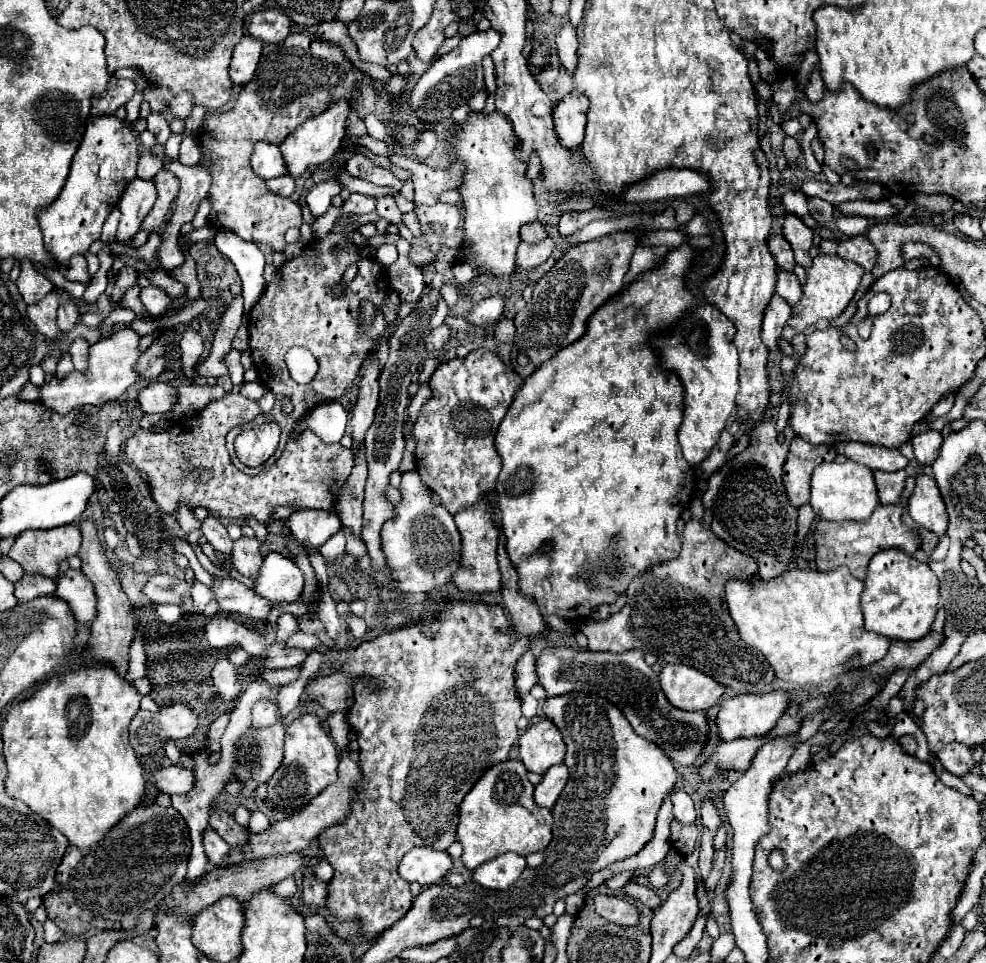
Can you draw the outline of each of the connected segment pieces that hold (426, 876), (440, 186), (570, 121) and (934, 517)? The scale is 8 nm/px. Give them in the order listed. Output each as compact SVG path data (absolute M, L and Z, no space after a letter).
M414 848L410 850L400 866L398 874L408 882L418 882L422 886L432 886L452 868L452 858L446 850L432 848Z
M454 160L446 168L430 168L414 164L404 164L412 172L414 182L414 202L417 204L434 204L436 194L460 186L464 176L464 164Z
M570 92L554 108L554 130L560 142L570 150L578 148L584 140L588 106L590 102L584 94Z
M926 474L916 478L916 488L908 500L908 512L920 528L934 534L946 534L948 514L934 478Z

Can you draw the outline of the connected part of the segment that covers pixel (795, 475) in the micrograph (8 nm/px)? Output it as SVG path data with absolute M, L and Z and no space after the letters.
M802 438L790 442L788 458L784 464L784 486L790 502L798 508L810 500L810 476L822 462L834 462L836 450L824 444L810 444Z

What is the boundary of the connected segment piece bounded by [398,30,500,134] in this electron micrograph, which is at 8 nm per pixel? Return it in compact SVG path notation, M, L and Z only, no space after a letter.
M496 30L488 32L474 32L460 40L458 48L444 54L432 66L416 80L408 96L402 96L398 100L398 118L400 122L408 122L416 126L416 132L432 130L436 124L446 122L454 108L468 104L468 100L484 90L484 68L482 58L492 54L500 44L500 34Z

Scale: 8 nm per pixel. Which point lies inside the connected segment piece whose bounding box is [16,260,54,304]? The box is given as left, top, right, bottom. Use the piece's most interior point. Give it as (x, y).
(32, 285)

